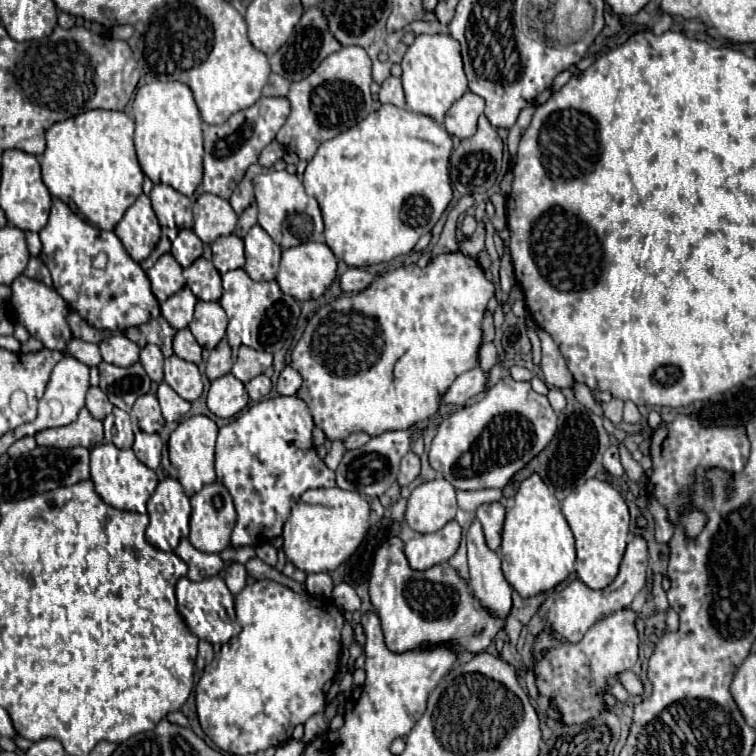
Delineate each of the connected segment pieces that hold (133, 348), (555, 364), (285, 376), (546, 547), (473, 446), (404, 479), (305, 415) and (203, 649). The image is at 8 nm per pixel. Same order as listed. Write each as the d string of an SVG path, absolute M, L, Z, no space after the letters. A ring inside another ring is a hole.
M125 335L109 337L99 347L101 347L103 361L113 363L117 367L129 367L139 361L139 347Z
M539 329L537 334L541 339L541 353L543 353L541 369L543 369L543 375L545 375L545 383L551 389L573 389L575 377L567 369L567 363L565 363L563 355L559 353L559 347L549 337L549 333L545 333L543 329Z
M287 365L287 367L281 371L279 381L277 381L277 391L279 391L279 395L295 395L299 387L301 387L301 375Z
M533 473L527 477L517 495L515 505L505 515L501 561L505 579L521 597L531 597L541 591L549 591L573 571L575 563L575 539L561 513L561 503L555 496L555 488L545 485L543 479Z
M505 377L479 403L459 409L441 423L429 449L429 465L455 489L503 489L523 465L545 449L555 431L557 415L549 399L535 393L529 383Z
M409 451L409 453L401 459L397 483L399 483L399 485L409 485L417 475L419 475L419 457Z
M299 397L259 401L229 425L219 429L215 449L217 483L233 497L237 523L231 533L233 547L259 547L281 535L291 505L311 487L333 487L335 473L317 457L313 447L313 417Z
M199 641L199 655L197 655L195 667L201 671L207 663L211 663L211 659L213 659L213 647L207 641Z

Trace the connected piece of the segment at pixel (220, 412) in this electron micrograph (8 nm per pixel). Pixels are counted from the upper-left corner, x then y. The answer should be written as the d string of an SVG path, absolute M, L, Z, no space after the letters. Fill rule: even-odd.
M231 373L215 379L207 393L207 407L213 415L229 419L249 403L245 385Z

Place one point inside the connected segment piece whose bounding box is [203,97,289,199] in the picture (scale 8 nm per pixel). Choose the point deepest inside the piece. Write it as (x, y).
(230, 148)

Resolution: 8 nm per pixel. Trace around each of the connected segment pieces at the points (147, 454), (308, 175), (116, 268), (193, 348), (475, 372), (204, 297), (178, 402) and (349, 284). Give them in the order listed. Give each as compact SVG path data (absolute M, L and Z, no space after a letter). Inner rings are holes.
M141 429L135 431L135 443L133 451L141 463L145 463L149 469L157 469L161 461L161 449L163 441L157 433L145 433Z
M381 105L379 115L365 117L353 129L319 145L315 157L307 163L303 185L317 199L323 223L325 243L337 259L349 267L367 267L407 255L421 235L429 233L451 201L449 155L453 141L443 125L427 115L413 113L395 105Z
M53 199L53 207L49 213L49 223L39 231L41 235L41 259L45 261L47 269L51 271L53 277L53 287L57 289L57 293L71 305L71 309L75 309L77 313L81 313L81 317L85 317L91 325L97 325L97 329L127 329L127 327L135 327L141 325L153 317L159 315L159 303L151 293L151 285L147 275L143 273L143 269L139 267L139 263L135 263L127 251L123 249L121 241L117 239L117 235L113 231L103 231L93 227L91 223L83 221L79 215L75 215L69 205L65 205L61 199ZM105 251L109 257L109 263L105 269L97 269L93 267L93 259Z
M189 329L177 331L177 335L173 339L173 351L175 351L177 357L181 357L185 361L191 361L195 365L201 363L201 347L195 341L195 337L191 335Z
M475 367L457 377L457 381L449 387L449 393L445 393L443 403L455 403L461 407L469 397L487 391L487 383L489 383L489 371Z
M199 257L191 267L183 271L187 287L201 301L219 301L221 299L221 275L211 261Z
M167 383L159 385L157 399L161 403L161 411L163 411L163 417L165 417L167 423L179 421L191 409L191 403L185 401L183 397L179 397Z
M347 269L341 275L341 289L347 293L357 293L361 289L365 289L377 275L365 271L365 269Z

